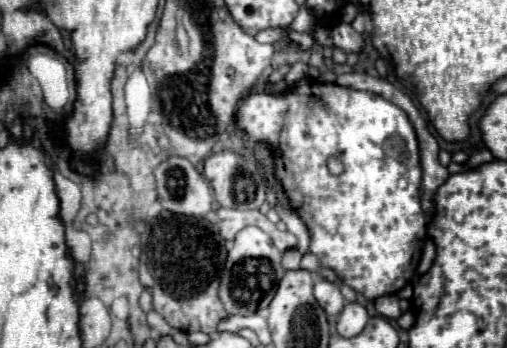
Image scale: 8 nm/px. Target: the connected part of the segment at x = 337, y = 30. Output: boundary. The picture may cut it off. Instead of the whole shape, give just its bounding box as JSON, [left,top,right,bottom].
[332,22,362,52]

